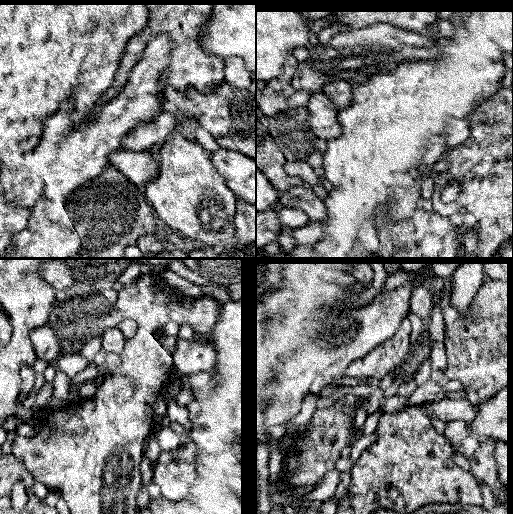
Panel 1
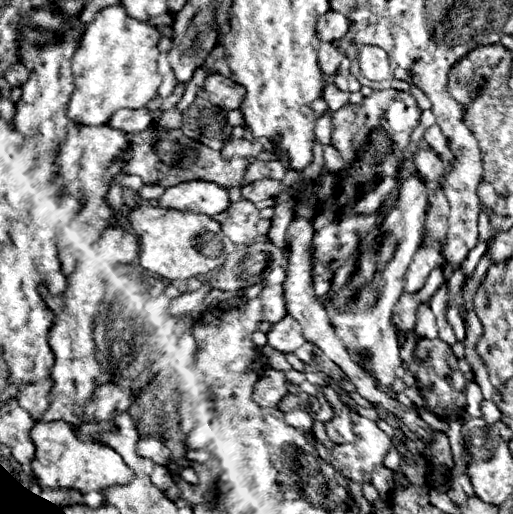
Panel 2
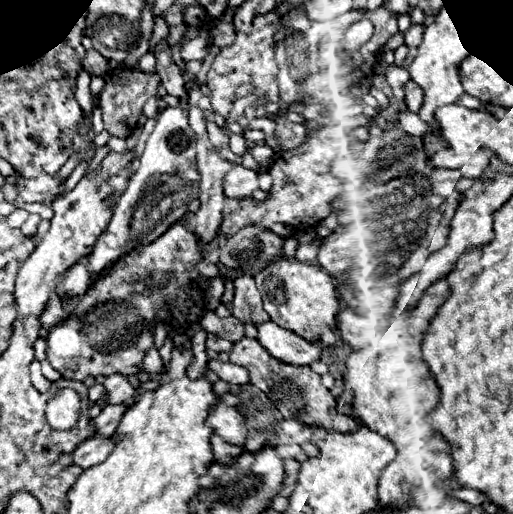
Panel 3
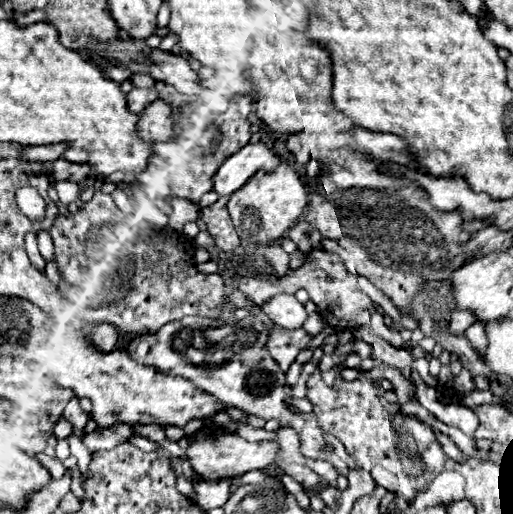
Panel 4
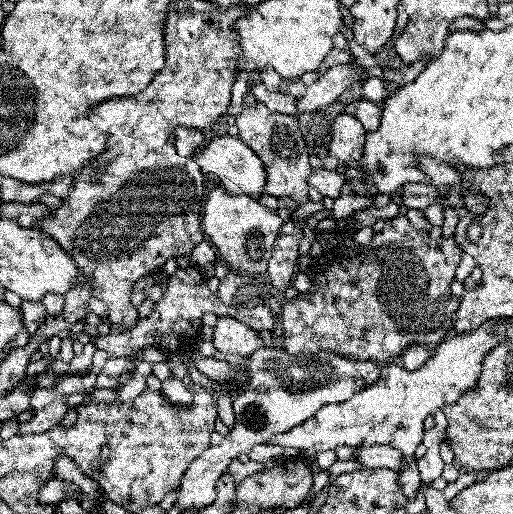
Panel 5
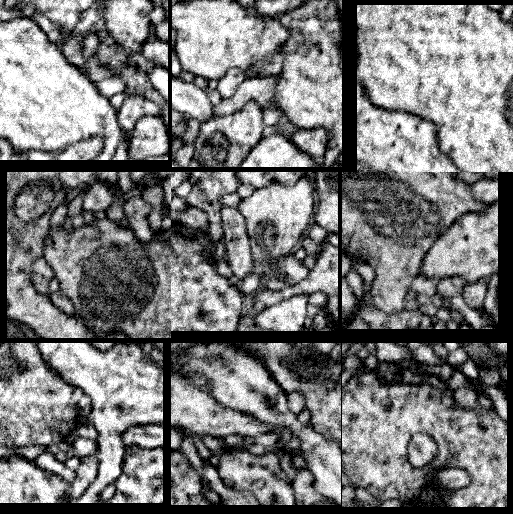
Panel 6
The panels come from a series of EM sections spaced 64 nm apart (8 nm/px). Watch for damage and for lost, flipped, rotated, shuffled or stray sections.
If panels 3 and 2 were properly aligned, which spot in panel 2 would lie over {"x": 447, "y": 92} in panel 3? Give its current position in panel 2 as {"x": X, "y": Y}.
{"x": 129, "y": 497}

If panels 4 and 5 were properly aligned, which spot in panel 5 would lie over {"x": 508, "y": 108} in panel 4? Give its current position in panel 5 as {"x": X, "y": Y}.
{"x": 31, "y": 82}

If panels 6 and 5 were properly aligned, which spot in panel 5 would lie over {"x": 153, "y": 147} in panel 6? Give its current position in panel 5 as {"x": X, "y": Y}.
{"x": 344, "y": 152}

